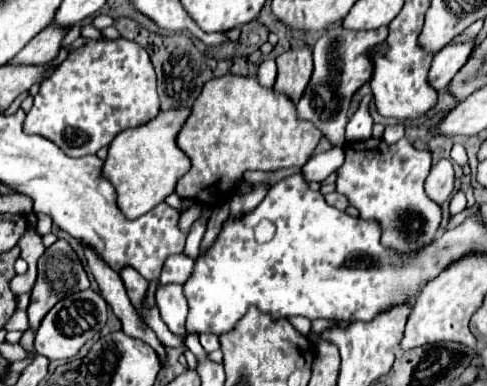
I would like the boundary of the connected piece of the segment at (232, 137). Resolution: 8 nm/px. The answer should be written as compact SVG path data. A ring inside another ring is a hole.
M224 75L212 79L204 85L198 101L192 107L192 115L184 123L178 133L178 147L190 157L191 168L178 180L174 193L180 199L194 199L198 205L218 207L226 203L234 185L246 171L276 171L282 167L302 167L314 153L318 141L322 139L322 131L316 129L310 121L298 119L296 105L292 99L284 97L284 93L274 87L262 87L256 77L242 75Z

